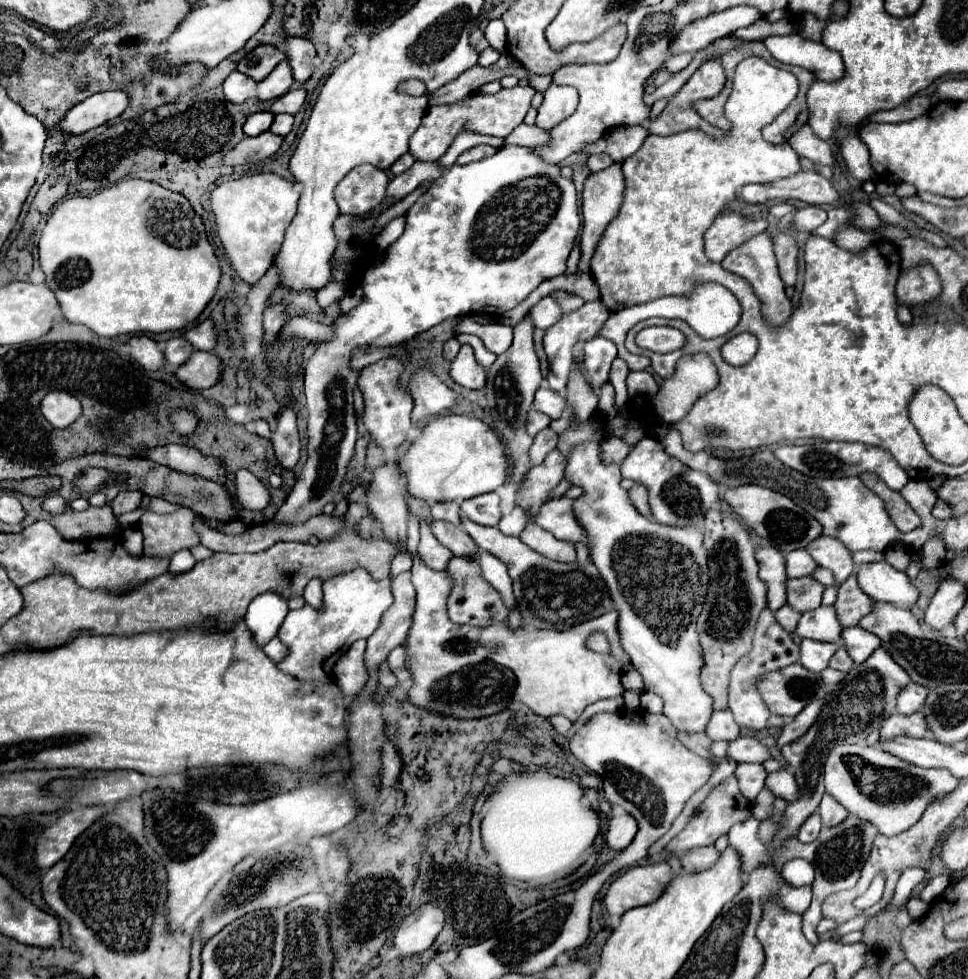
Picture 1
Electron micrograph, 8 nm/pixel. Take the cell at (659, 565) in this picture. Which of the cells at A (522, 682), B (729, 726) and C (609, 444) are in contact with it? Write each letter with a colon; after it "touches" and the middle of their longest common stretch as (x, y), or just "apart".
A: touches (619, 636)
B: touches (708, 721)
C: touches (599, 458)

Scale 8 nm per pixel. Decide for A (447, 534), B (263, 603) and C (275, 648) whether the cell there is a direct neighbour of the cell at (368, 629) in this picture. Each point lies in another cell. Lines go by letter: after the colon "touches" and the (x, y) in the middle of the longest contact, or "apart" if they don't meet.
A: apart
B: touches (281, 622)
C: touches (284, 648)

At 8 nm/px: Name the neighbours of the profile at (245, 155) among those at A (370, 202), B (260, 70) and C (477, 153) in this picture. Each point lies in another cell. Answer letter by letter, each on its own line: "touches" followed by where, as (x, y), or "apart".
A: apart
B: apart
C: apart

